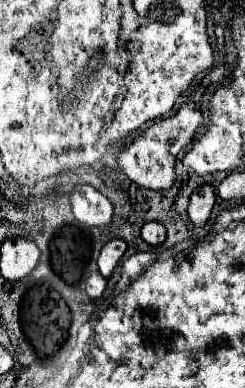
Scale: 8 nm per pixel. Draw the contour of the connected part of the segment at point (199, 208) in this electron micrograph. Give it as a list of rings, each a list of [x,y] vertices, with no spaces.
[[[203,185],[199,189],[193,191],[191,199],[189,199],[189,207],[187,207],[187,213],[189,213],[189,219],[201,227],[205,225],[205,221],[209,219],[211,215],[211,209],[215,205],[215,189],[211,185]]]

